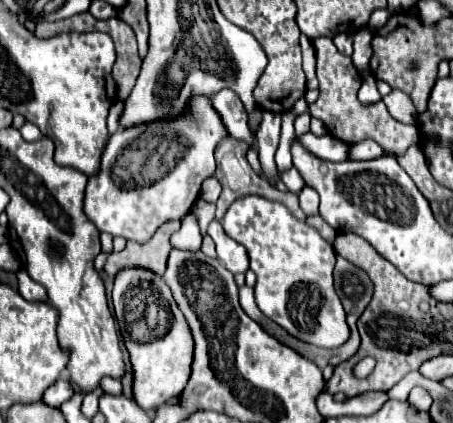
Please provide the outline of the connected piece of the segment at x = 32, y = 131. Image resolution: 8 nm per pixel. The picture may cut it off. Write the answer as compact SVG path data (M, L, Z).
M29 121L21 127L21 135L23 135L25 141L37 141L39 137L43 137L43 133L39 131L39 127L33 125L33 123L29 123Z

